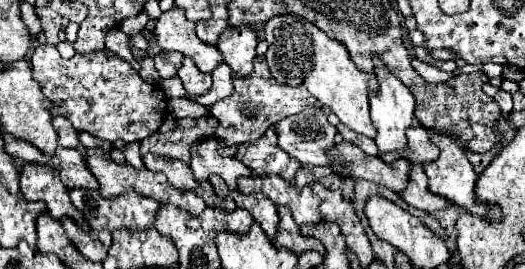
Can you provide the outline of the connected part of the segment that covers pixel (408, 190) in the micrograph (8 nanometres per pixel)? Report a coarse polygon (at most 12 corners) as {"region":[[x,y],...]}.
{"region":[[412,162],[412,176],[398,196],[424,212],[448,204],[428,190],[424,166]]}

